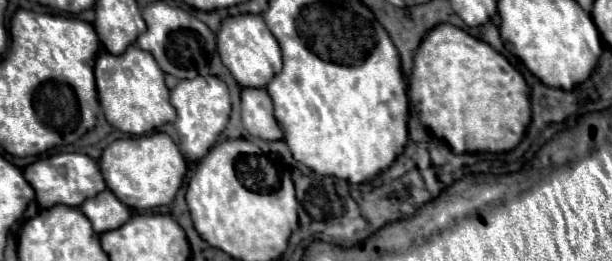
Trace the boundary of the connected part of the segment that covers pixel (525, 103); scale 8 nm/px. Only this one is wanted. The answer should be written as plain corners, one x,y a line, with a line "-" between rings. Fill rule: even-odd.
449,23
433,27
415,51
415,67
408,79
407,96
408,134
411,135
411,117
417,117
419,125
427,129
433,139
447,141
455,153
465,153
465,149
467,153
511,151
531,121
529,87
523,75
489,43

